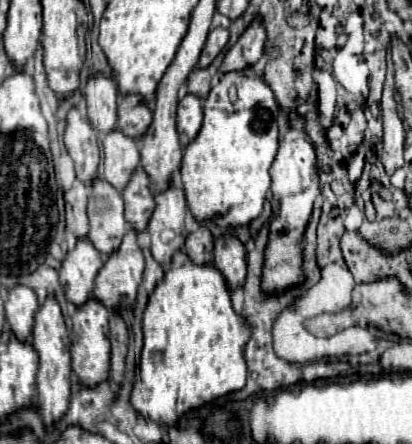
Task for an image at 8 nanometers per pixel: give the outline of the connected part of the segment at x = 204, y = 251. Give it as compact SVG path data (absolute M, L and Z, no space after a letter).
M200 226L196 232L186 238L186 252L194 262L210 262L212 260L212 244L214 238L206 226Z

